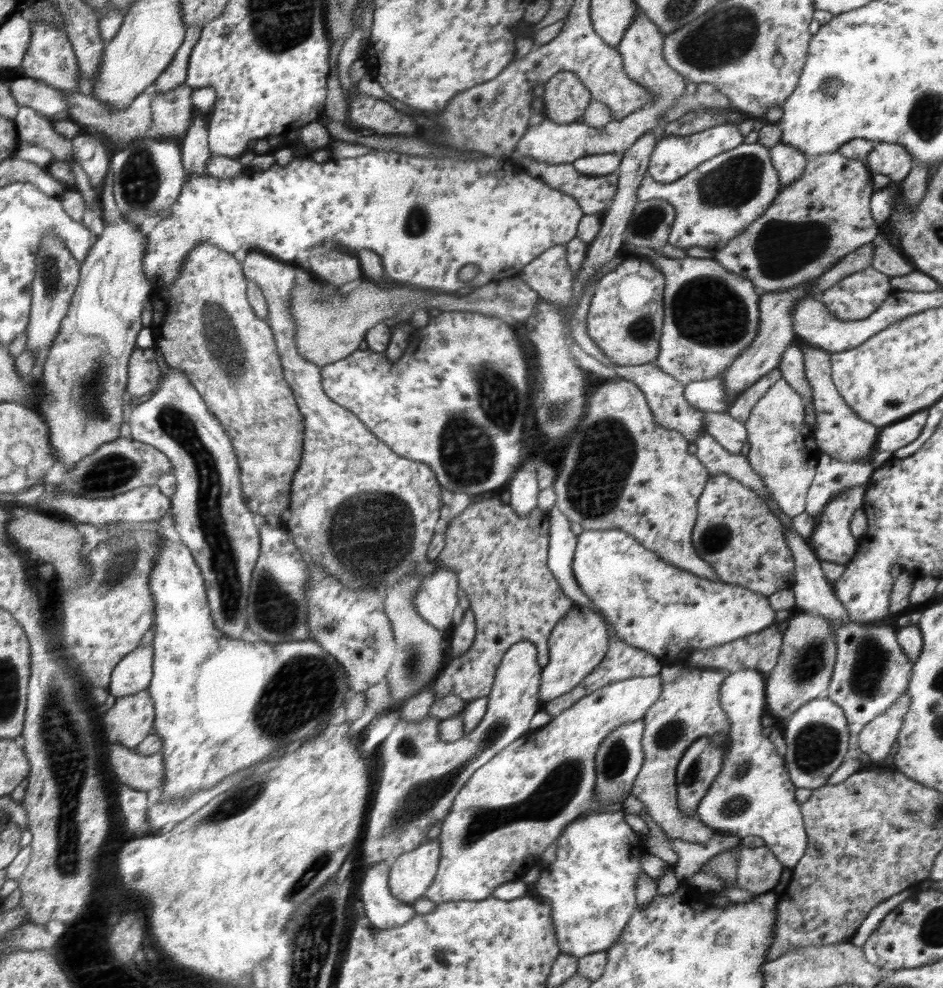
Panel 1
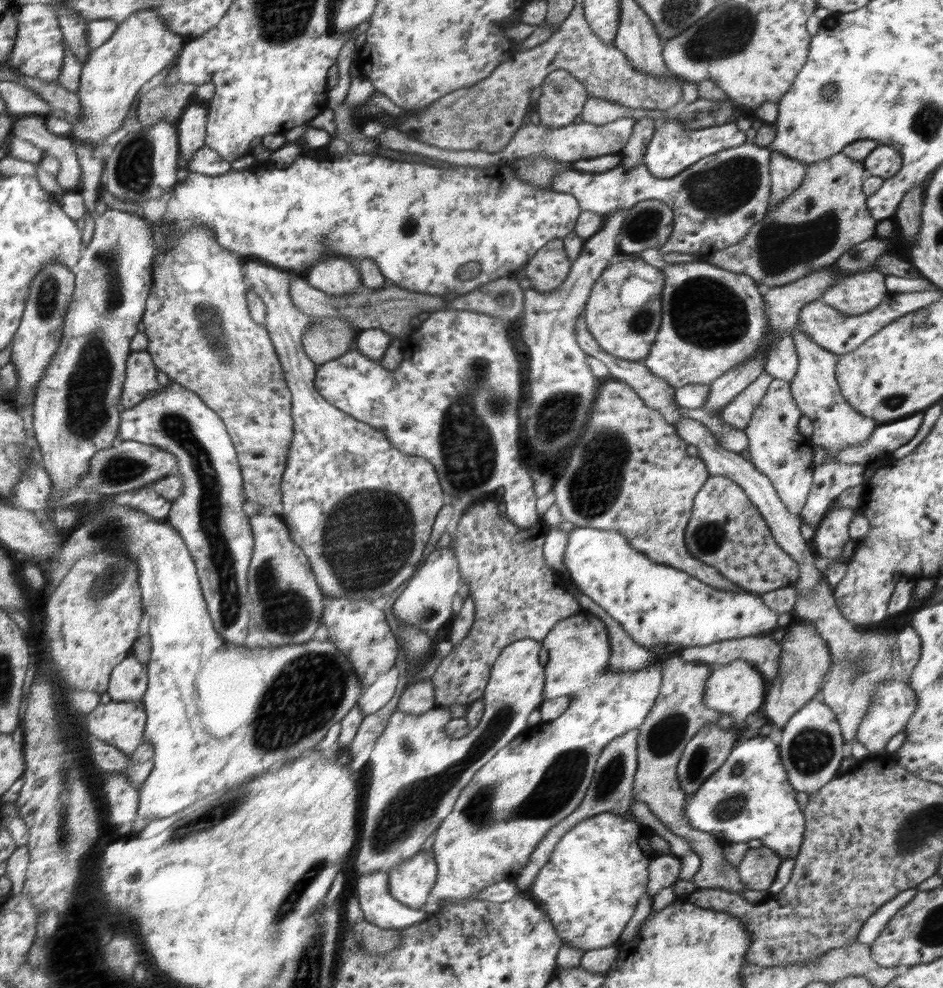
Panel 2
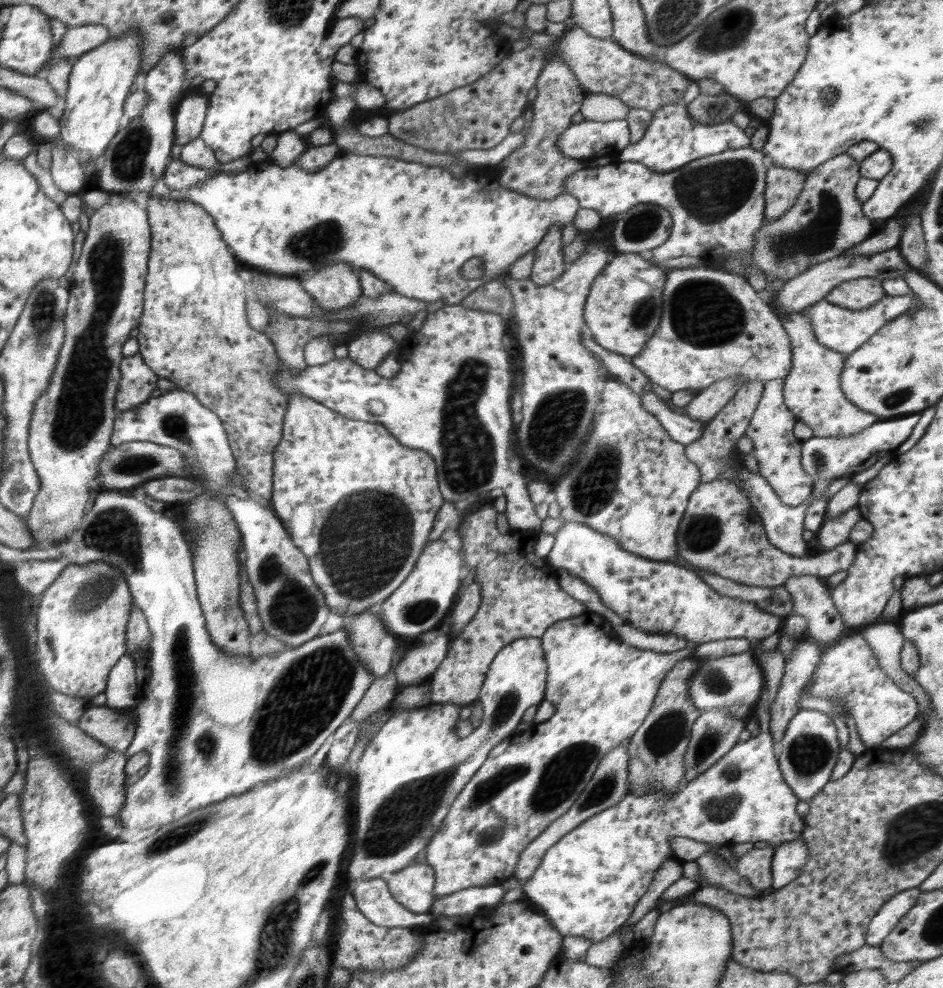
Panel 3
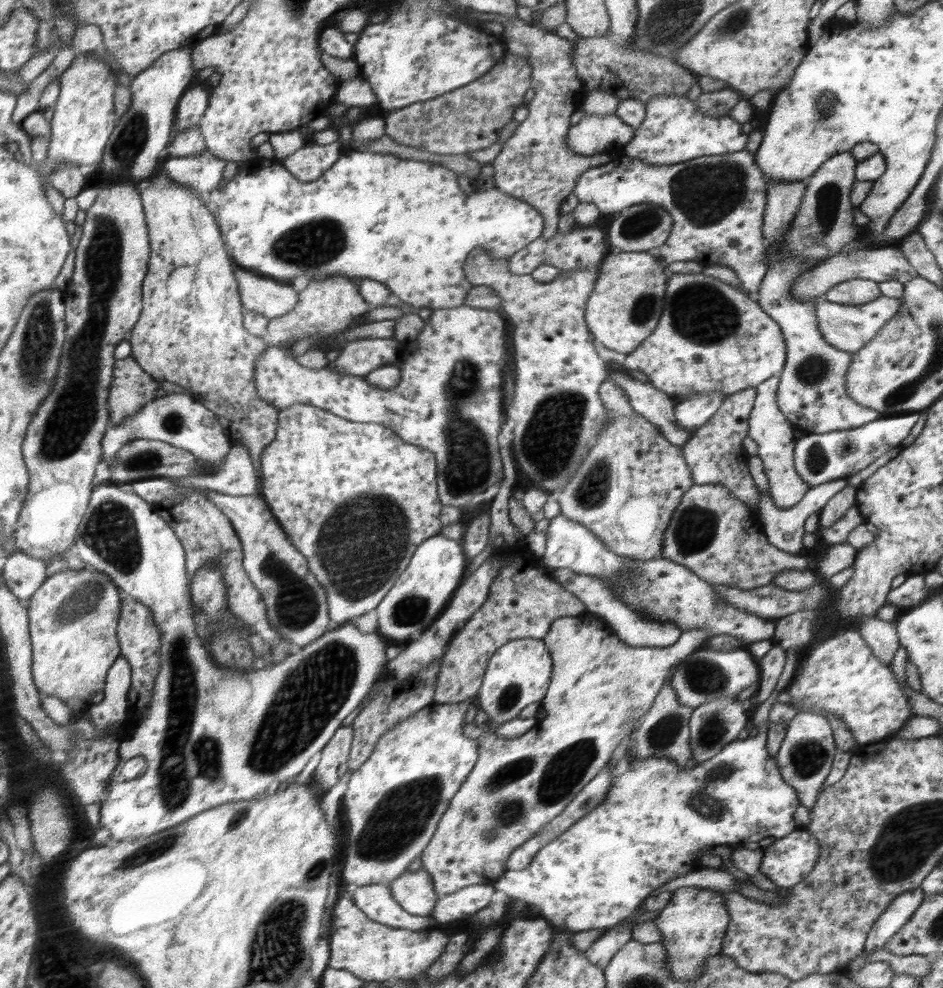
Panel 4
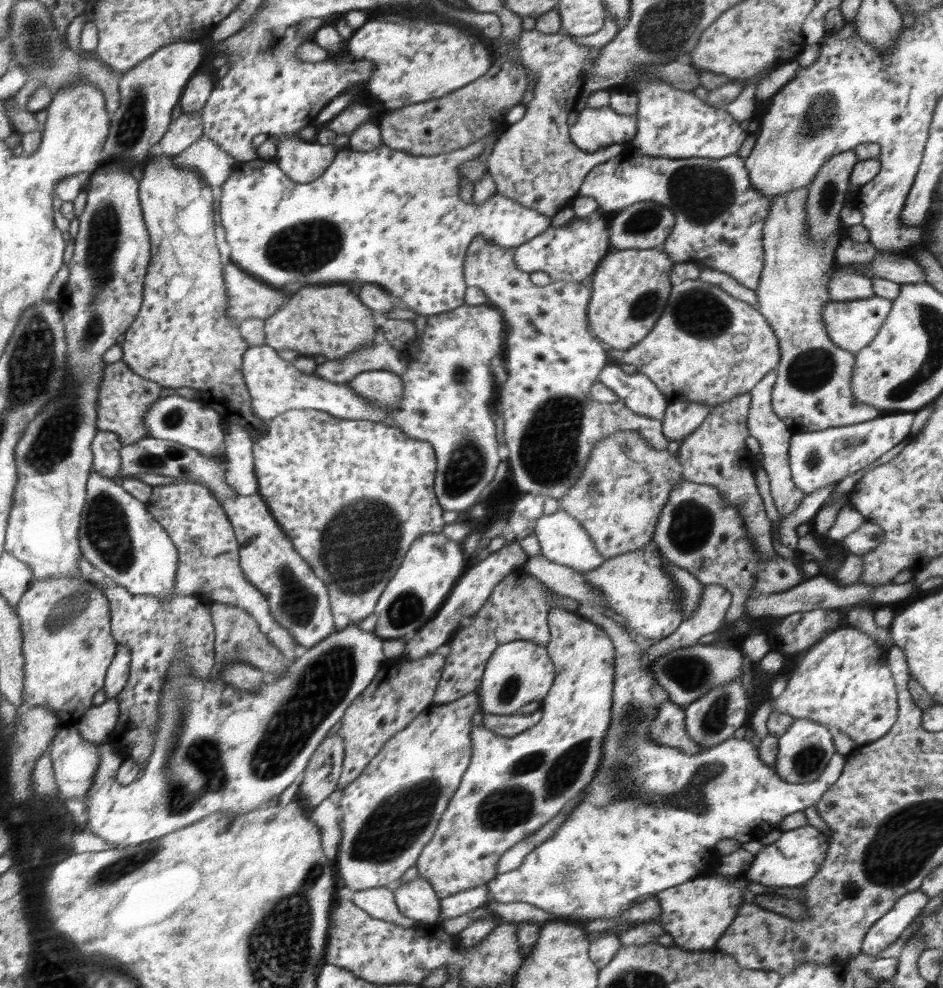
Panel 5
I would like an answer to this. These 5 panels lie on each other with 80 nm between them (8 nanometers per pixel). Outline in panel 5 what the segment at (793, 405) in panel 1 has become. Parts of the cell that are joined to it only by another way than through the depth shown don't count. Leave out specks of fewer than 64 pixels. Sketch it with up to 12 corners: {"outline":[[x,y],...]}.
{"outline":[[776,370],[750,392],[749,435],[758,440],[770,494],[792,514],[804,492],[789,467],[793,435],[771,410]]}

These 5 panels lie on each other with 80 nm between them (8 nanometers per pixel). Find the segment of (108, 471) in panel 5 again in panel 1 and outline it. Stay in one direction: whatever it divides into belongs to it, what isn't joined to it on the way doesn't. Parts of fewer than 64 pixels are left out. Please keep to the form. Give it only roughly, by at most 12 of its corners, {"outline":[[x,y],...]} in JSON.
{"outline":[[177,368],[126,412],[166,454],[174,530],[214,623],[247,632],[266,518],[231,437]]}

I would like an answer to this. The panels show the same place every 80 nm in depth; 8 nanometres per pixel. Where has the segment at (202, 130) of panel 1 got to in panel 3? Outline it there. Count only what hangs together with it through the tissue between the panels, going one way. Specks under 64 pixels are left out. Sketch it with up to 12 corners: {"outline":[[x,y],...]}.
{"outline":[[190,92],[178,104],[174,146],[199,137],[208,96]]}

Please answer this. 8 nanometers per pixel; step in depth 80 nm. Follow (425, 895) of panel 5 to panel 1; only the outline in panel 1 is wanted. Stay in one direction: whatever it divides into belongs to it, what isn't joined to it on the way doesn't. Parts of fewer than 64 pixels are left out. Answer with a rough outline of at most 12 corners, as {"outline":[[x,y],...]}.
{"outline":[[440,838],[391,864],[392,896],[413,904],[432,884]]}

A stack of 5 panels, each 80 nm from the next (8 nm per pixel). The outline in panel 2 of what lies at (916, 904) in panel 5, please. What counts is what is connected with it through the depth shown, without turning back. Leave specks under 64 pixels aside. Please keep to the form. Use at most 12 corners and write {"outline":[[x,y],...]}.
{"outline":[[902,891],[862,925],[856,941],[872,944],[918,891]]}

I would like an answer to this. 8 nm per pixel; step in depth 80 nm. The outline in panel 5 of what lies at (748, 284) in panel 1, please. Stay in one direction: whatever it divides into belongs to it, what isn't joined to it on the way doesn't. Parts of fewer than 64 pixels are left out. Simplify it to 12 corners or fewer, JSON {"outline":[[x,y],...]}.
{"outline":[[675,279],[620,358],[669,404],[713,409],[782,356],[756,307]]}

